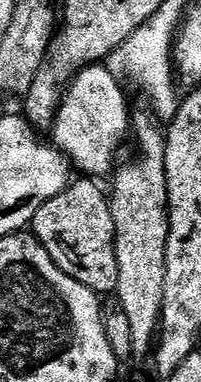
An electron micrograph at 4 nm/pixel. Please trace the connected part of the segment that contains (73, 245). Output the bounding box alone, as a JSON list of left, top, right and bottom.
[32,179,118,295]

